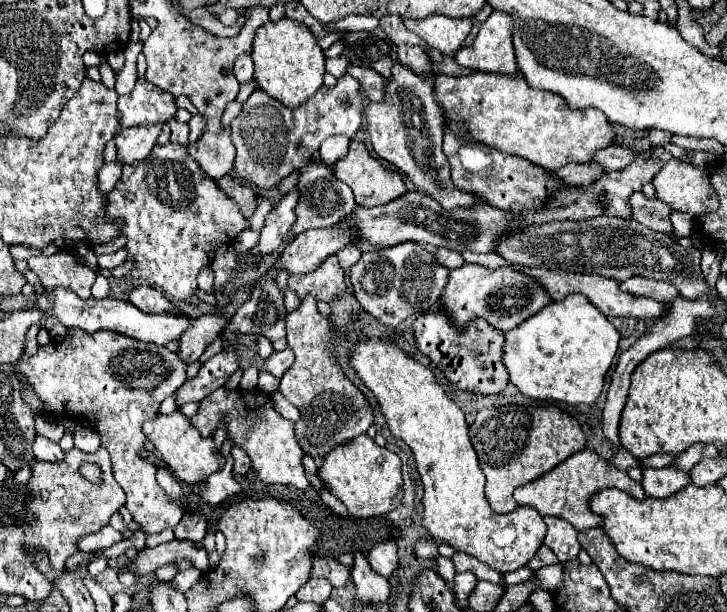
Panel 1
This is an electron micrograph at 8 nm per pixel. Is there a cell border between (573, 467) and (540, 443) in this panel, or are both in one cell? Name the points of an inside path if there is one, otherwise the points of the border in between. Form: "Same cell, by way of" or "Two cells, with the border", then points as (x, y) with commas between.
Two cells, with the border (519, 505), (513, 497), (516, 488), (547, 474), (558, 464), (561, 464), (570, 456), (574, 456), (574, 454), (587, 447)

